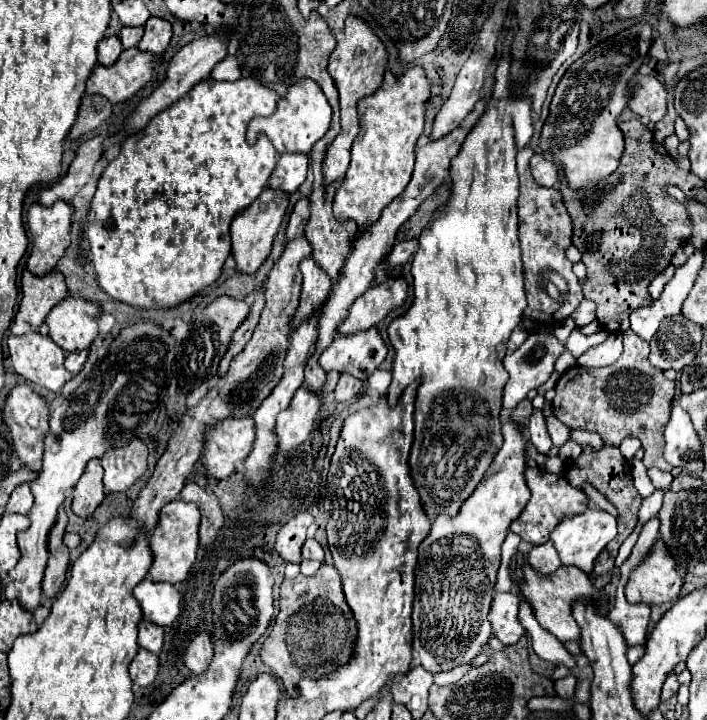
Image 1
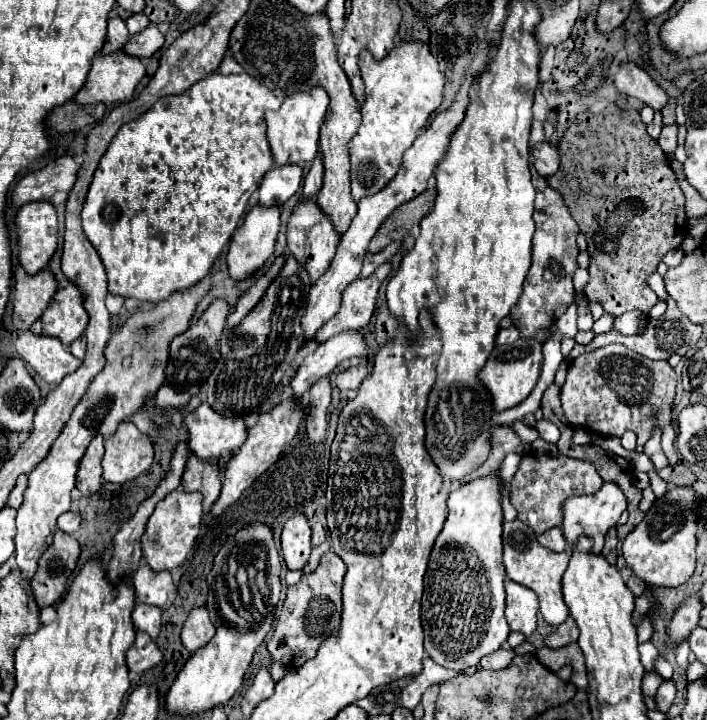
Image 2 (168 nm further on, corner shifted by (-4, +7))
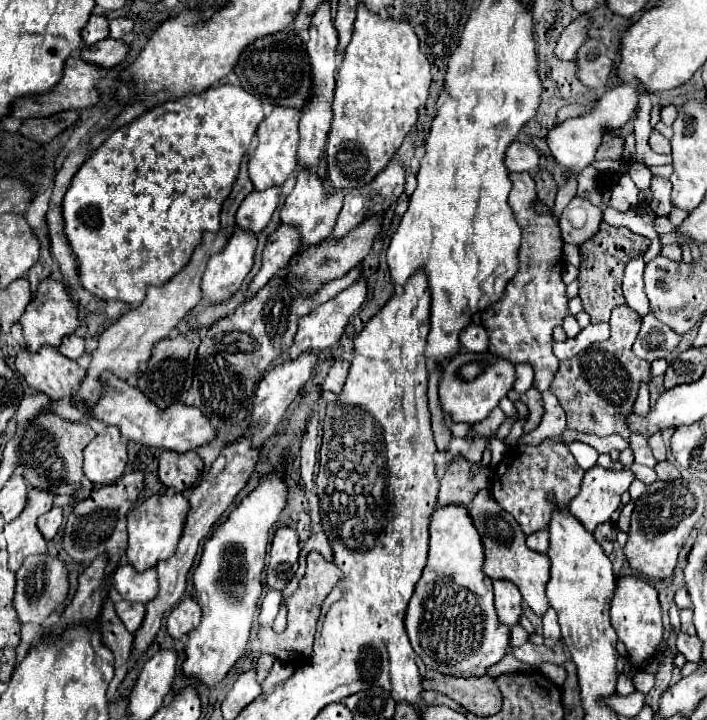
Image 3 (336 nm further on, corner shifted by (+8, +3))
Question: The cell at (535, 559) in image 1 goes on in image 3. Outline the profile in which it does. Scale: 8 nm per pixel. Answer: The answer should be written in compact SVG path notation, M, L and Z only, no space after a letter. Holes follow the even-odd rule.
M538 530L538 532L530 534L528 540L526 540L526 544L528 544L530 550L544 554L548 550L548 530Z

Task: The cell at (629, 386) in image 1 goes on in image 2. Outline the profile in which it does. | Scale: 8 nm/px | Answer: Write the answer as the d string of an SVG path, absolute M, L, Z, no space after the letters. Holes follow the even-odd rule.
M610 344L570 362L560 392L562 410L572 426L584 426L600 436L622 436L626 430L632 430L638 436L638 444L644 446L656 428L662 430L666 424L672 424L676 384L676 372L668 362L654 362L622 344Z

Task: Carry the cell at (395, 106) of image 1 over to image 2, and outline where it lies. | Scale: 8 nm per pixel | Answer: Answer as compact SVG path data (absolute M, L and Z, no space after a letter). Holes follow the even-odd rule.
M400 44L380 62L364 52L360 74L366 86L366 104L362 106L360 130L350 146L350 188L356 202L380 192L398 174L404 152L414 144L428 116L440 106L444 90L444 76L426 44Z

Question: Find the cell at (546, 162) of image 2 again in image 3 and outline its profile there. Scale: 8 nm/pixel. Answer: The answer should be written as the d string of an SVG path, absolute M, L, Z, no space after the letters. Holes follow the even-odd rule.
M512 142L504 156L508 172L534 172L538 168L538 160L540 160L538 150L522 142Z

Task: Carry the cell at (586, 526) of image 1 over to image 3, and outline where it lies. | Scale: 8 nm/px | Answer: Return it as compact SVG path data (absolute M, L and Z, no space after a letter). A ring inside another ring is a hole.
M596 464L586 472L582 490L568 508L584 528L592 532L600 522L610 520L610 514L620 506L620 496L628 490L634 478L634 472L628 468L610 472Z

